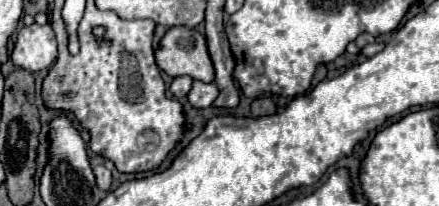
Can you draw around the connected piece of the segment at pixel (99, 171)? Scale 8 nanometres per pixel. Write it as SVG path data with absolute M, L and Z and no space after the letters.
M95 166L93 174L97 178L97 186L101 190L109 190L109 186L111 186L111 172L105 166Z

